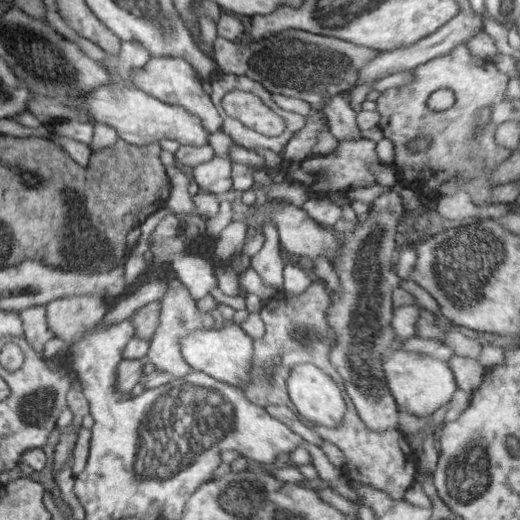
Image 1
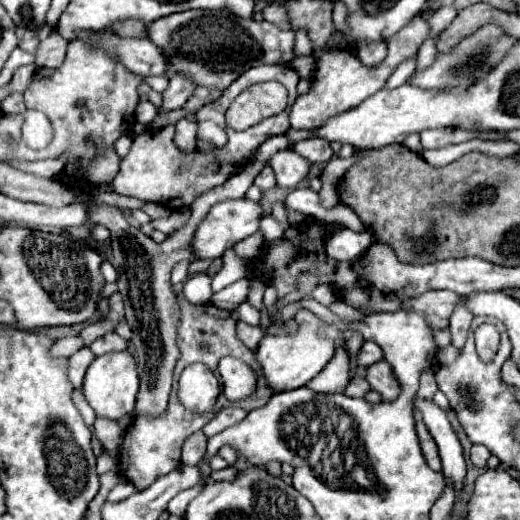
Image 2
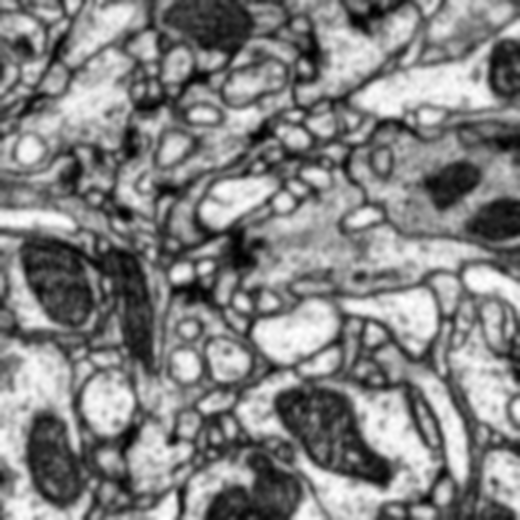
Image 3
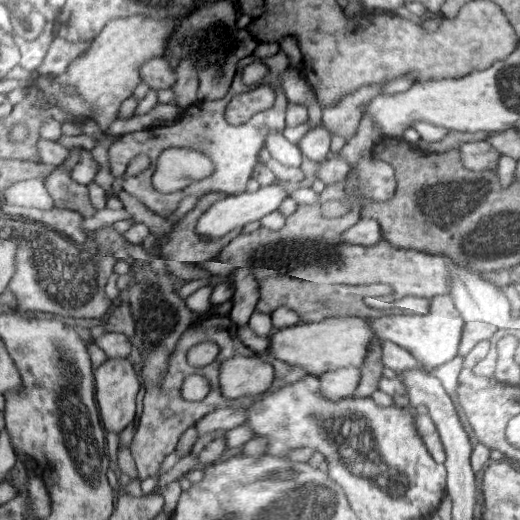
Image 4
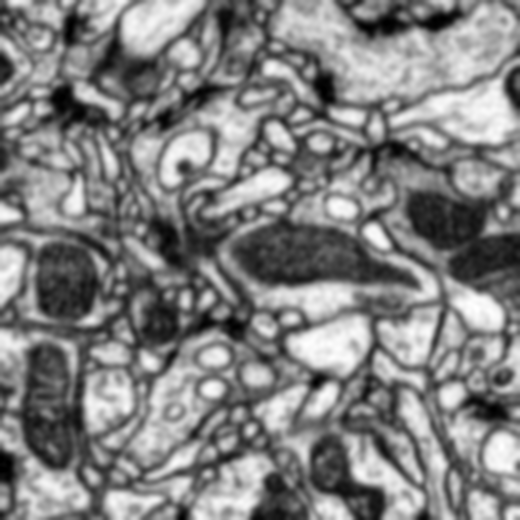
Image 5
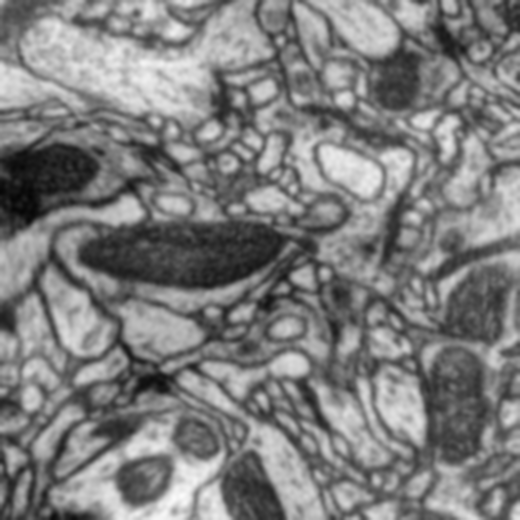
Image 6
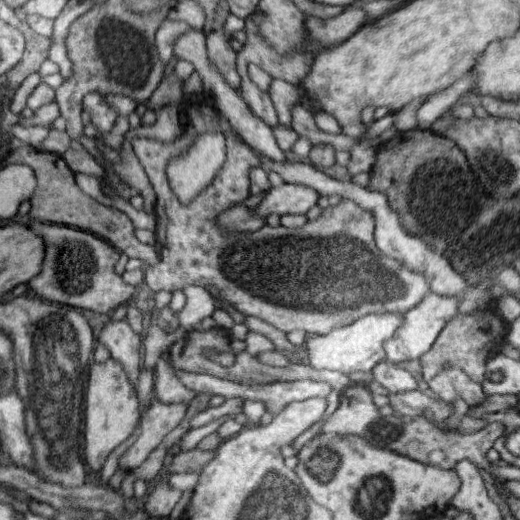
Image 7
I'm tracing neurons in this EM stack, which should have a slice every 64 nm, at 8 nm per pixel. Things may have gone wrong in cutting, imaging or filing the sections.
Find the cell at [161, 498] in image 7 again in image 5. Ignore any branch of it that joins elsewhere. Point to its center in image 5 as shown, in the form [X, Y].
[177, 486]

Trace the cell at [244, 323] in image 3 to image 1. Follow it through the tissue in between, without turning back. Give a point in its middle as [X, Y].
[254, 327]

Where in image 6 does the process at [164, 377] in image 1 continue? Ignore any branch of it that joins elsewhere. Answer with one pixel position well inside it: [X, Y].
[103, 394]

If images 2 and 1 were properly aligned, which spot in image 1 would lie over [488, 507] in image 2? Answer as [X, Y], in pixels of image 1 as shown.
[27, 514]

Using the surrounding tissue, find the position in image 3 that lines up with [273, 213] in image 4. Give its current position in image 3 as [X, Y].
[285, 191]

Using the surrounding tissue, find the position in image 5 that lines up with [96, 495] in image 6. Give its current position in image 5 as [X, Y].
[397, 513]

